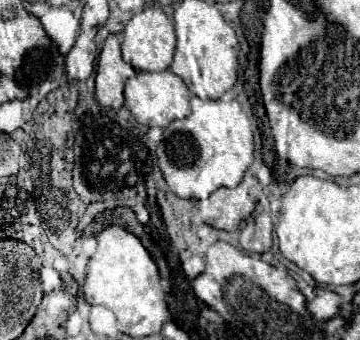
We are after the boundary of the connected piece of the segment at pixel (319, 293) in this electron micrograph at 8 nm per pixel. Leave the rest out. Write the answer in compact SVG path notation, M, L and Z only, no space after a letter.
M317 286L303 288L303 294L307 296L307 308L315 320L319 322L331 320L339 312L339 306L341 306L339 294L325 288L317 288Z

